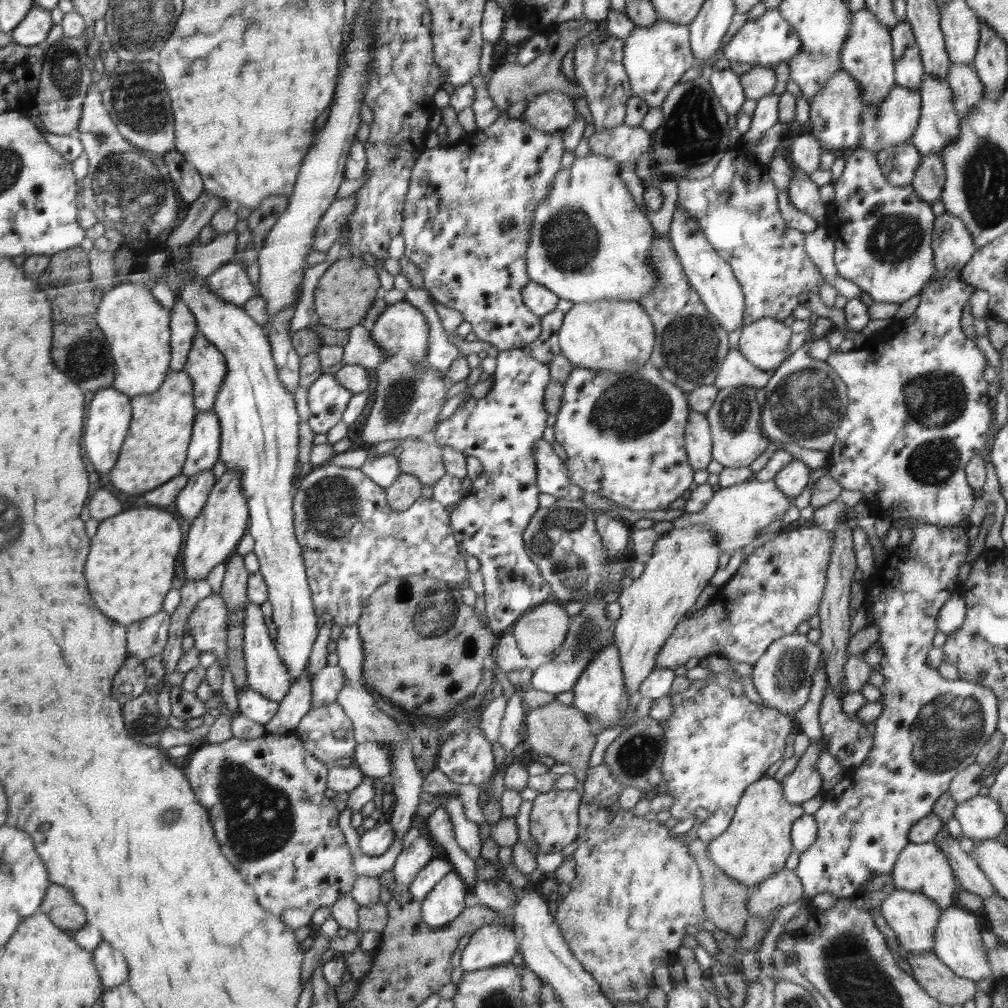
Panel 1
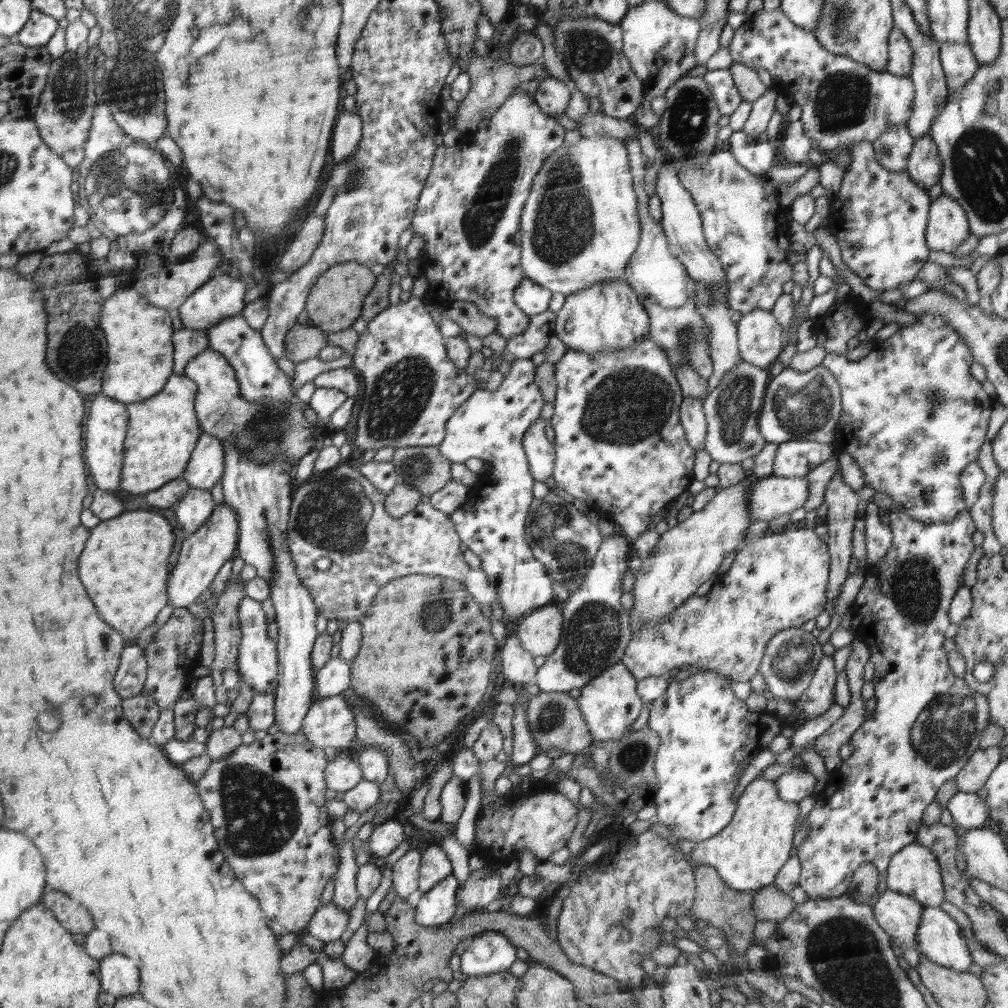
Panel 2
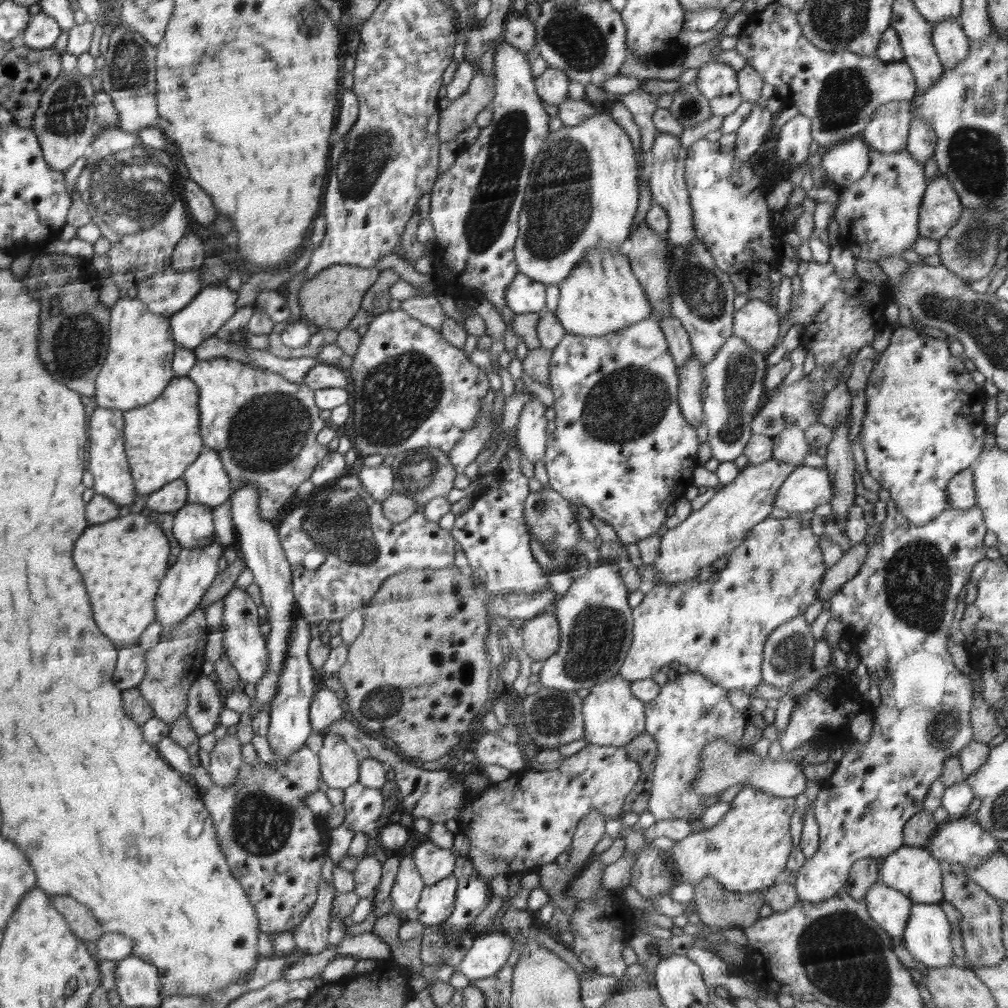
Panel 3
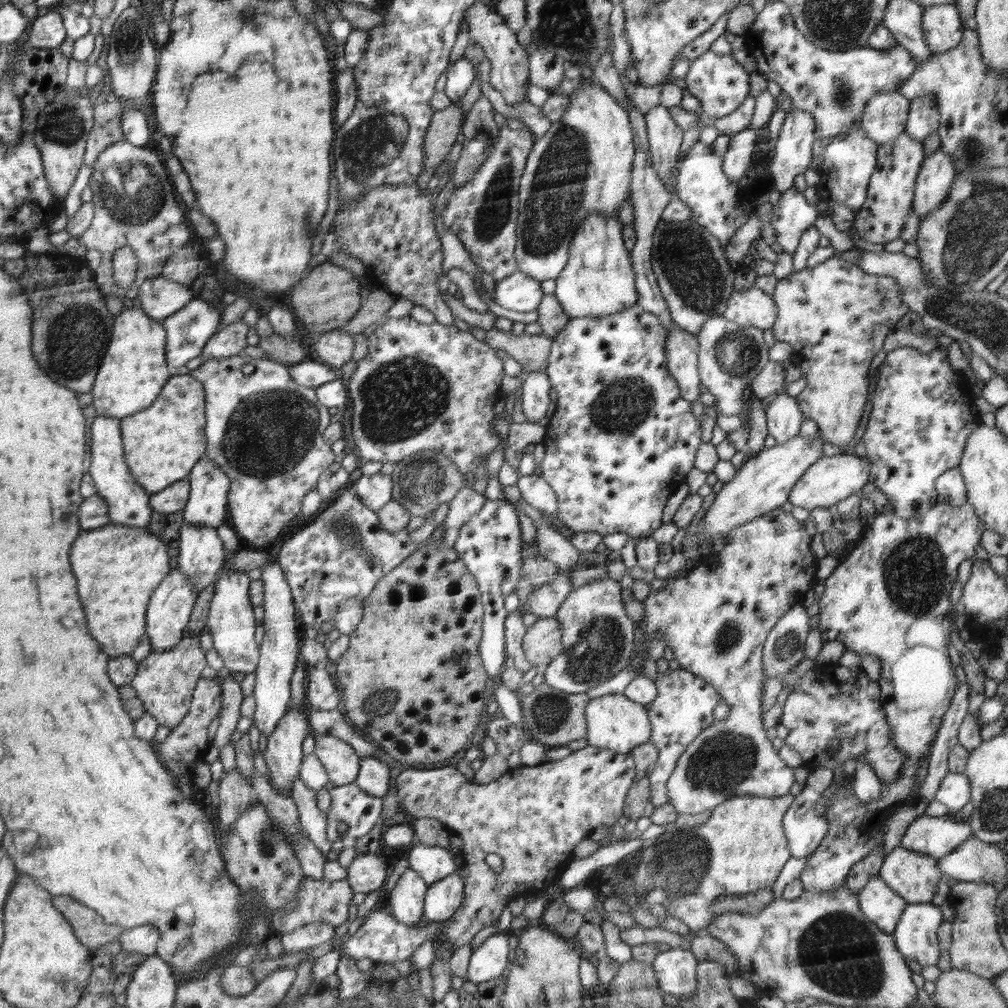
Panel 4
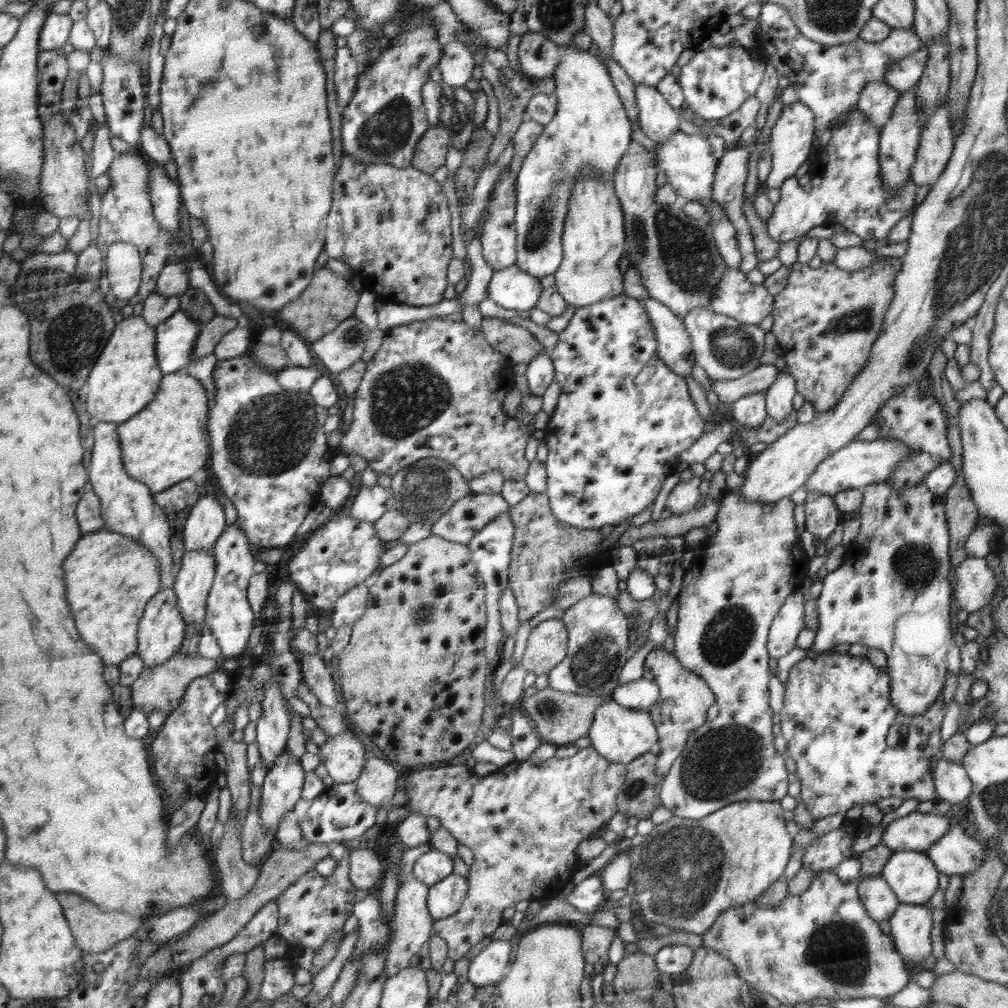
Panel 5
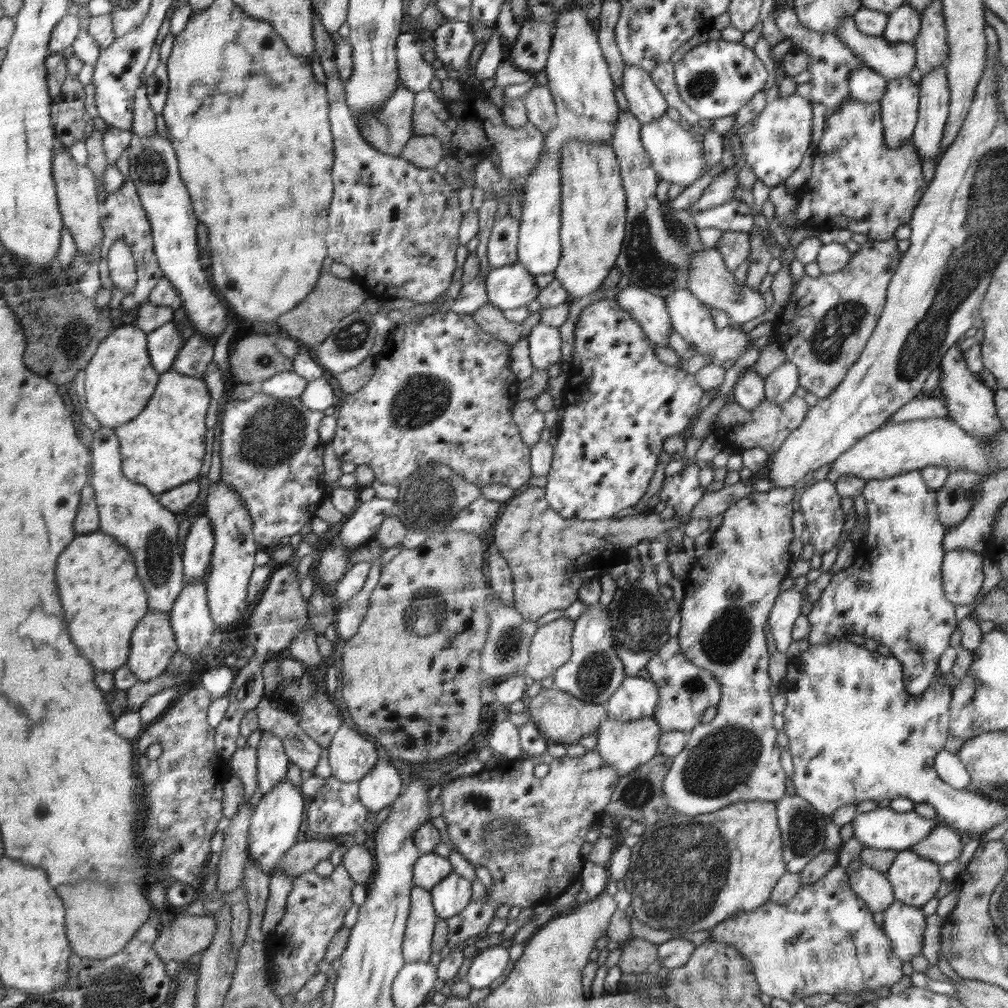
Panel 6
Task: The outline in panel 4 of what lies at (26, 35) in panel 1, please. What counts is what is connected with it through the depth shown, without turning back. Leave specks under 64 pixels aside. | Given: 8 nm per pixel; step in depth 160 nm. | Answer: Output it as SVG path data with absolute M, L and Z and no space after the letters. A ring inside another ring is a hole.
M41 11L28 30L27 44L41 49L58 49L67 33L62 26L62 15L53 11Z

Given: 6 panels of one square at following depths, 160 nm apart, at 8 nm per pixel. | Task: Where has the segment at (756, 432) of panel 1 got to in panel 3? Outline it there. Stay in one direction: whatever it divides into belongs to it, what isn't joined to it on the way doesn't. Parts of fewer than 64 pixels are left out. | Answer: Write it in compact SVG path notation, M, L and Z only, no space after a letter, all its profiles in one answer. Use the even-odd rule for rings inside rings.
M732 333L715 357L702 368L706 398L703 402L703 422L707 426L712 456L720 462L734 461L744 452L750 437L751 422L762 407L766 394L763 385L767 371L766 354L747 345Z

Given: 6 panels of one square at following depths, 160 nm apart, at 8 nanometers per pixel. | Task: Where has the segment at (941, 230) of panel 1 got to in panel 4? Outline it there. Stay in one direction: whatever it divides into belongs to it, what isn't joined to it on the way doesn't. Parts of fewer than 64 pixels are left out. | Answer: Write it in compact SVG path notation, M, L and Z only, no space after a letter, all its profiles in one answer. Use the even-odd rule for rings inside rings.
M942 149L924 158L914 189L913 211L922 219L934 212L947 199L955 169L952 159Z

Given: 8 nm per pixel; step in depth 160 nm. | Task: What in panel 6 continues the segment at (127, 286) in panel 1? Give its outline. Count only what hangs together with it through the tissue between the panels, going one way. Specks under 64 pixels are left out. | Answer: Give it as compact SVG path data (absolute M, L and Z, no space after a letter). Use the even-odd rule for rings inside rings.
M121 323L118 330L114 330L101 342L95 356L82 372L86 376L84 381L86 408L92 412L102 427L112 427L113 429L132 421L144 410L159 381L159 374L156 372L149 354L148 334L136 323L130 325Z

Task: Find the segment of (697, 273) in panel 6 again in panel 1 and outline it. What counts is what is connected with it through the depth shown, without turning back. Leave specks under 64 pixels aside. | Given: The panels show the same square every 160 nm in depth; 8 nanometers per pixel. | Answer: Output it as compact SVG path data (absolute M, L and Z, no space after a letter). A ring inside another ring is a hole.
M765 316L760 320L751 322L748 326L742 327L738 342L738 349L754 366L762 370L778 368L788 355L788 343L793 335L791 327L786 326L783 321Z

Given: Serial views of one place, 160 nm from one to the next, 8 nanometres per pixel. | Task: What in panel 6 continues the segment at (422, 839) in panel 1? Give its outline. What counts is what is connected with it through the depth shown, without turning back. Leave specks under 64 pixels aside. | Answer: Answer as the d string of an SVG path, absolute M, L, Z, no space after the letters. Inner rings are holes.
M422 887L412 890L412 905L408 919L402 946L405 962L426 962L433 951L430 944L433 944L433 930L436 930L438 921L433 907L432 891Z

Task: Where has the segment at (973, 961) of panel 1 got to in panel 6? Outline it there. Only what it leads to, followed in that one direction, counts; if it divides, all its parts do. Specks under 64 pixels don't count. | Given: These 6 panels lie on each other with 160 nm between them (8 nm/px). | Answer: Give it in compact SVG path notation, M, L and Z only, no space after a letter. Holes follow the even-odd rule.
M899 900L884 910L883 931L890 937L894 954L901 961L911 961L920 954L926 917L921 908Z

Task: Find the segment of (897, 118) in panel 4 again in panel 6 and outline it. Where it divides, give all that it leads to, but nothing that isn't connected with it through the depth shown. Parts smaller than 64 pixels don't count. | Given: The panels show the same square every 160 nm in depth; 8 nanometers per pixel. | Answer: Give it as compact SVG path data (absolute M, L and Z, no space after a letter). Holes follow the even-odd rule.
M859 66L849 78L849 97L864 103L879 102L886 93L887 81L869 66Z

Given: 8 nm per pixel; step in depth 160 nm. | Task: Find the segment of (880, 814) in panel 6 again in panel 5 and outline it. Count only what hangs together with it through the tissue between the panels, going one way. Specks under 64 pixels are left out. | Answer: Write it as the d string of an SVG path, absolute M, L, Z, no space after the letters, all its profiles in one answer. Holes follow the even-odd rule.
M918 810L884 826L881 842L894 851L926 852L952 825L950 814L920 813Z

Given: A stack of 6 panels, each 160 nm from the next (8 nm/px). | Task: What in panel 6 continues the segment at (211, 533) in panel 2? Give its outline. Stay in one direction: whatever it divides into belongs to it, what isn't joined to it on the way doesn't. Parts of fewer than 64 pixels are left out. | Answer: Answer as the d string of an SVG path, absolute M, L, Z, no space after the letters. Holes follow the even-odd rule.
M149 612L133 630L132 650L130 650L130 672L139 681L156 678L166 670L177 652L169 614Z

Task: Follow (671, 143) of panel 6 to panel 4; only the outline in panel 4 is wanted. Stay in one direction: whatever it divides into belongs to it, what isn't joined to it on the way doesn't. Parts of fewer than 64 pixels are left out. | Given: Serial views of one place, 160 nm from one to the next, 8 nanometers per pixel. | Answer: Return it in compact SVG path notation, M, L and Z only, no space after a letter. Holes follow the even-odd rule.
M700 141L696 142L686 154L685 160L678 162L677 166L678 175L675 178L676 197L691 208L693 213L690 220L703 226L708 233L718 240L720 247L722 247L723 256L726 258L724 249L728 247L734 233L752 218L752 213L745 211L737 202L737 185L730 184L726 180L726 176L722 172L722 157L713 150L712 146L703 144Z

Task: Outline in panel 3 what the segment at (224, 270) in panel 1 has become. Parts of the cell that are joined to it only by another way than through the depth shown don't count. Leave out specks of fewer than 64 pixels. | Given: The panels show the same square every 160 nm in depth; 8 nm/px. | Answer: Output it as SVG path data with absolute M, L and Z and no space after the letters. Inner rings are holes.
M226 284L207 285L202 288L201 292L184 309L170 316L177 343L192 351L205 338L216 335L222 325L237 311L236 301L238 297L238 292L231 290Z

